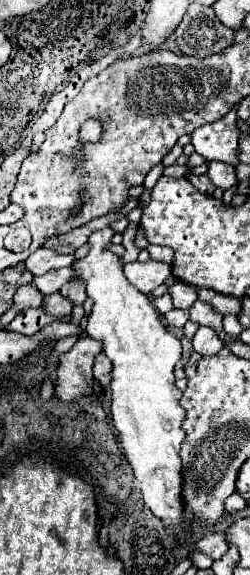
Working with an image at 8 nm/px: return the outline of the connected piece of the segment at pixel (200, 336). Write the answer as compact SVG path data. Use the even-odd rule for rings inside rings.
M200 326L192 338L193 349L201 355L207 357L217 354L223 347L223 342L216 333L209 327Z

